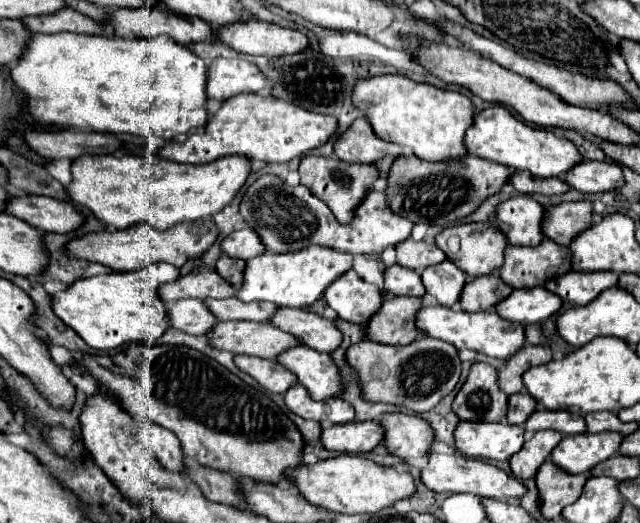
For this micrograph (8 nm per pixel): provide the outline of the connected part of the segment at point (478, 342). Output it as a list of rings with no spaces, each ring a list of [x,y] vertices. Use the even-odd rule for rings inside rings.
[[[423,306],[415,316],[415,324],[423,334],[449,342],[457,350],[469,348],[469,350],[483,352],[487,356],[501,358],[501,360],[513,356],[525,344],[523,326],[517,322],[513,324],[509,320],[503,320],[497,312],[465,312],[465,310],[455,310],[447,306]]]

